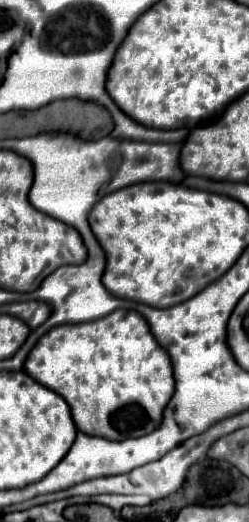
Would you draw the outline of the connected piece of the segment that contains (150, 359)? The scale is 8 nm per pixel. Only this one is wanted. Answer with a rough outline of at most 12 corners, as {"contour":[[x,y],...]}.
{"contour":[[138,312],[48,330],[26,374],[84,434],[150,434],[174,394]]}

